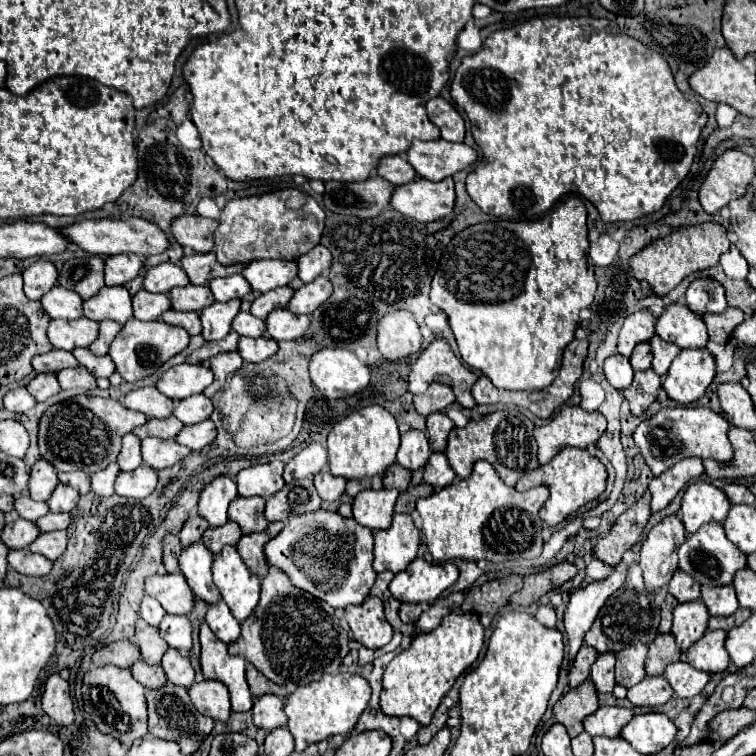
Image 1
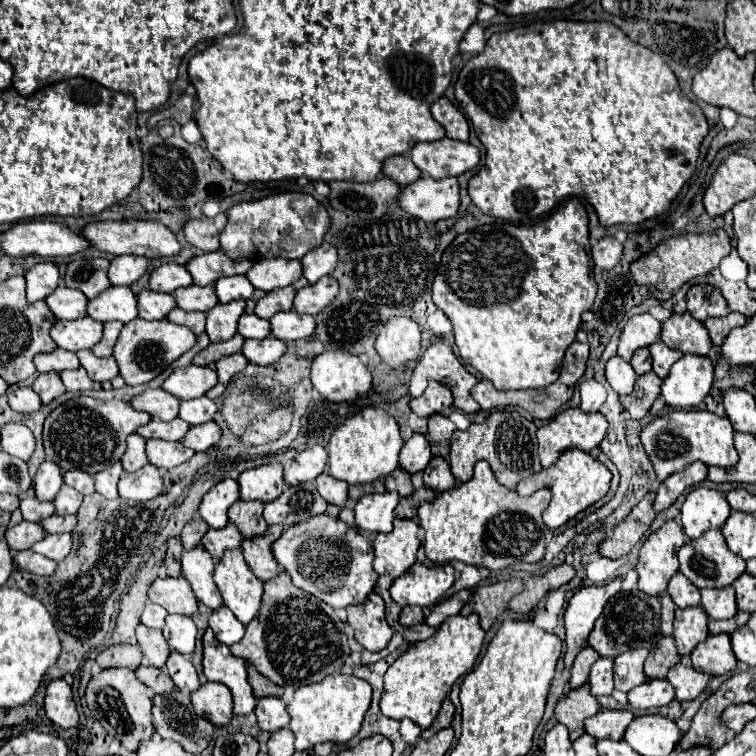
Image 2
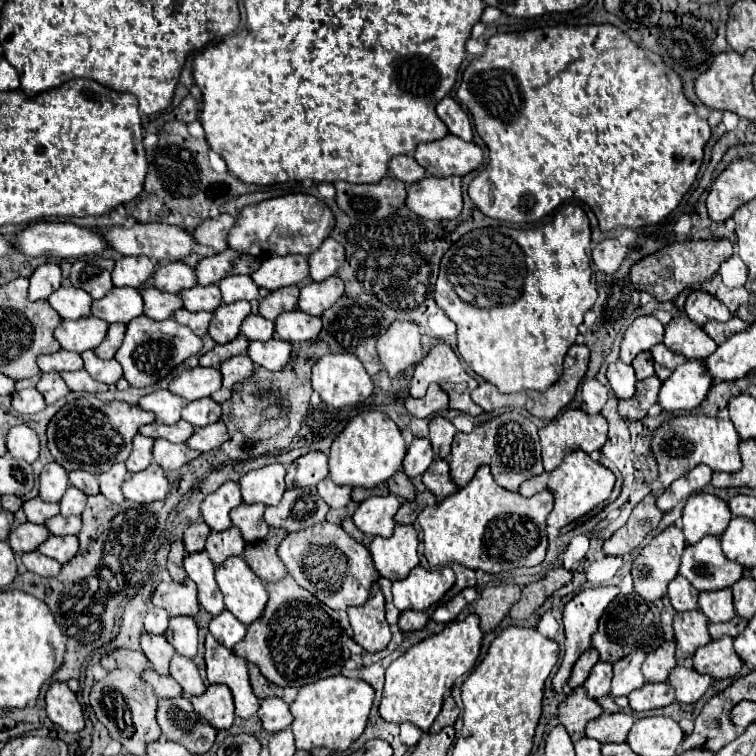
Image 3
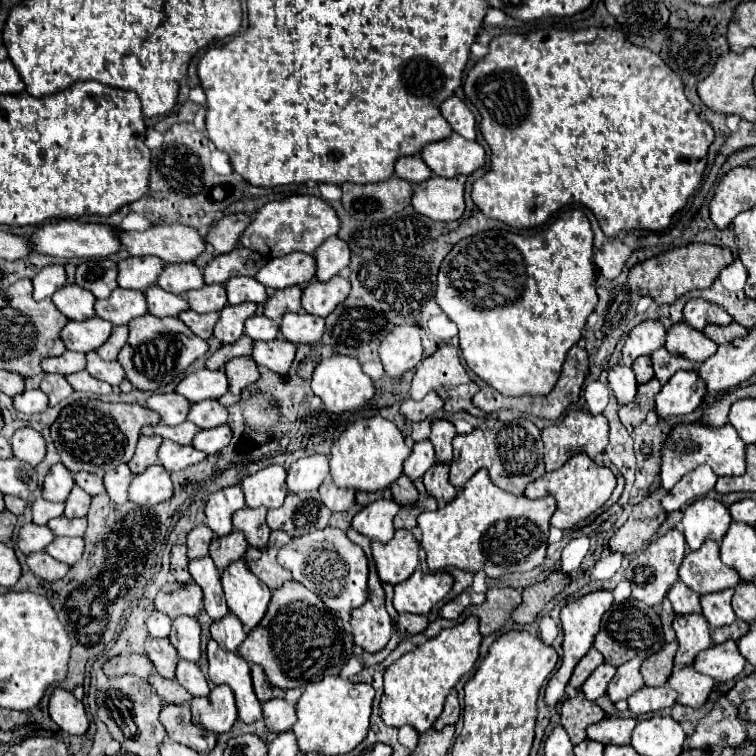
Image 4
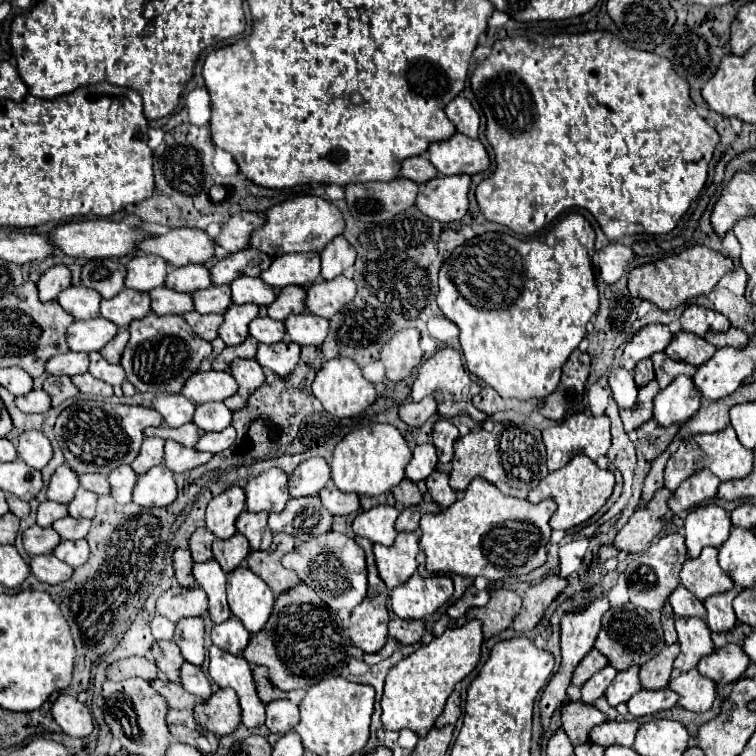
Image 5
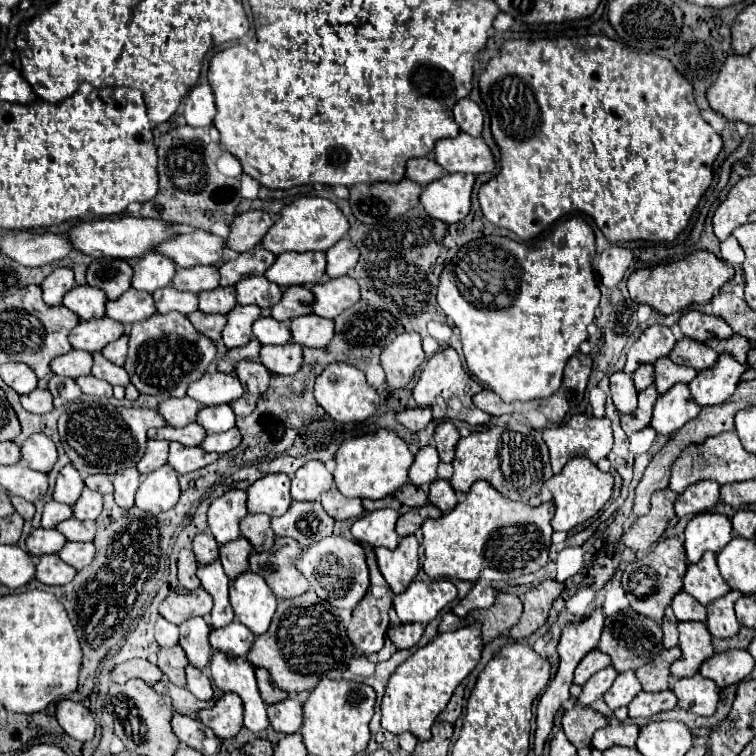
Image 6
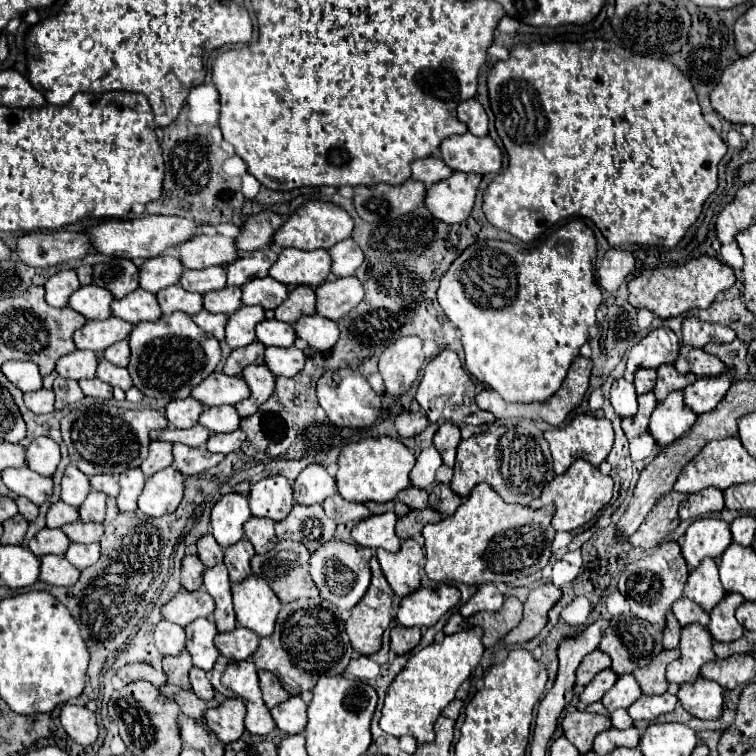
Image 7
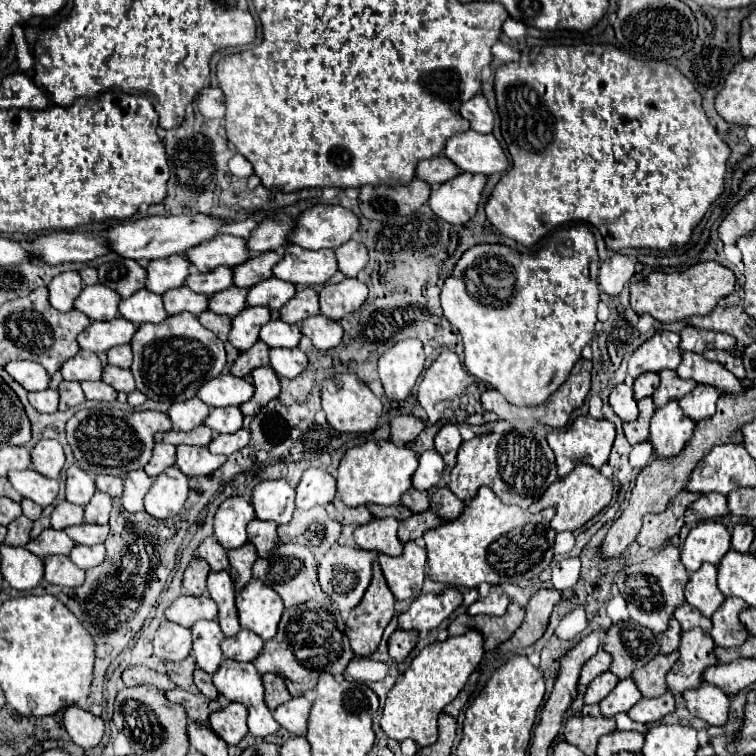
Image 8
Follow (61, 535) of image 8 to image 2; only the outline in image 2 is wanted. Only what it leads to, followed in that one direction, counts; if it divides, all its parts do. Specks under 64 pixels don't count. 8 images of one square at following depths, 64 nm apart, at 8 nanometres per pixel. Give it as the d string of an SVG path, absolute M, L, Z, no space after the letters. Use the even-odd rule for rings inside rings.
M20 522L14 528L6 530L6 542L10 546L10 550L20 552L20 550L28 550L32 548L32 544L40 542L46 536L44 528L40 528L40 524L32 524L32 522Z

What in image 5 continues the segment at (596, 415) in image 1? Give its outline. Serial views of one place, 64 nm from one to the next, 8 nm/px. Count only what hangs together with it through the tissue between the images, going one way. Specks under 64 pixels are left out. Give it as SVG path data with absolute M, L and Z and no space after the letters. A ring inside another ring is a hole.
M572 414L568 416L562 424L544 428L542 432L544 444L546 444L546 452L548 452L548 470L560 470L562 466L568 464L570 458L574 458L576 454L584 454L590 460L596 462L598 456L606 456L608 448L612 446L612 436L610 436L610 420L608 416L586 416L586 414Z

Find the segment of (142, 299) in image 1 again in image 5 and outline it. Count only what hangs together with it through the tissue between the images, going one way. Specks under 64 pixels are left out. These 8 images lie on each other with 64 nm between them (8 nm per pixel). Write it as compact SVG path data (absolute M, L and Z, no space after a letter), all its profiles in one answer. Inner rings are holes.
M168 286L154 288L150 292L150 298L152 298L152 312L158 314L158 316L164 316L164 314L186 314L186 312L194 310L190 294L182 294L182 292L178 294L178 292L170 290Z

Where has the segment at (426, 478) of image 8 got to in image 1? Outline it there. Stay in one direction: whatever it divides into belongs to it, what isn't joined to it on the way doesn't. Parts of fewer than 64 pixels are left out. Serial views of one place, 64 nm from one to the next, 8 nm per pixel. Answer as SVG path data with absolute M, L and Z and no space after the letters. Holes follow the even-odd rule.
M410 430L402 436L402 444L396 456L396 462L408 470L418 470L424 468L430 456L430 446L428 438L420 430Z

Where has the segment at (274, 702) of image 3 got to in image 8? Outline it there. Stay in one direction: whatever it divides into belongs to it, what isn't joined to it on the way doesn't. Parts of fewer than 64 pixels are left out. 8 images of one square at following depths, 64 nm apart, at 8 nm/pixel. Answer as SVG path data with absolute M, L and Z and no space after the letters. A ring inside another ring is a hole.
M300 696L300 698L292 698L288 702L284 702L282 706L278 706L274 710L274 720L286 728L290 734L306 734L308 730L308 712L310 712L312 704Z

